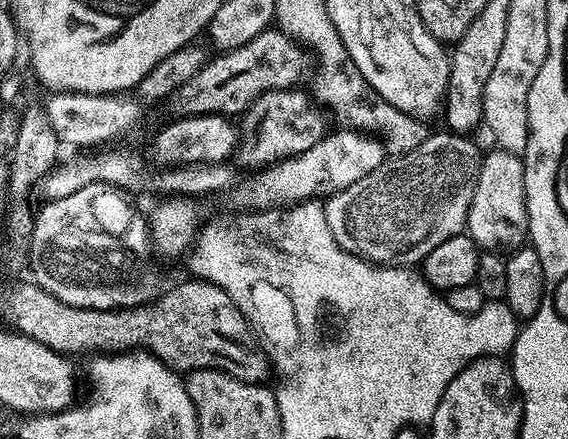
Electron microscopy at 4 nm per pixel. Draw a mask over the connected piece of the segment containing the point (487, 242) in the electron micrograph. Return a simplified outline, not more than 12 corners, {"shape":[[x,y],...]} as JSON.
{"shape":[[481,155],[467,233],[509,253],[529,233],[525,164]]}

